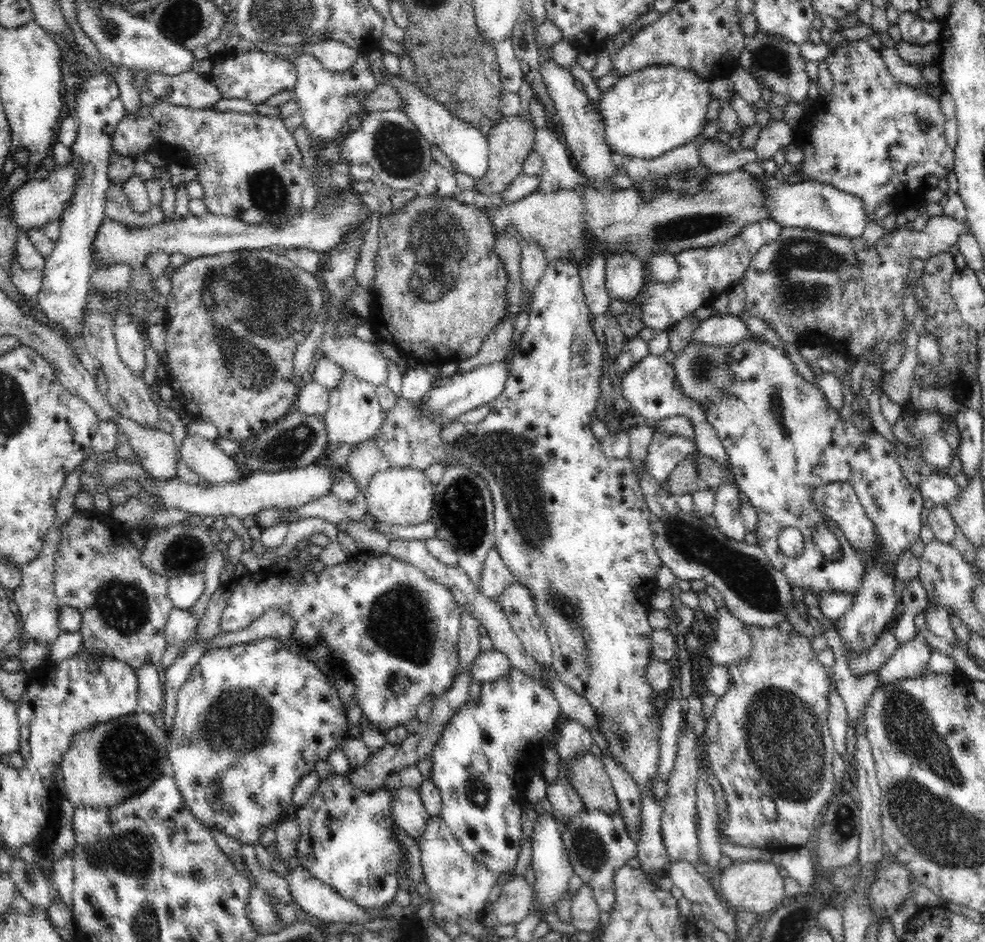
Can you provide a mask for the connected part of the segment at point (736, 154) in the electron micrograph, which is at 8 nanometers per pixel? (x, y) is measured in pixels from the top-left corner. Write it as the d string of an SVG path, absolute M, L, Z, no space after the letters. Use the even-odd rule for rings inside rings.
M706 140L700 146L700 163L713 173L729 173L756 161L754 149L730 149L728 143Z

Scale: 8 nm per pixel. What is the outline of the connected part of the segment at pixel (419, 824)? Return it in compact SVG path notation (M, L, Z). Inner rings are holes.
M400 787L394 790L390 811L400 830L408 832L417 842L422 840L422 832L432 816L426 811L418 789Z

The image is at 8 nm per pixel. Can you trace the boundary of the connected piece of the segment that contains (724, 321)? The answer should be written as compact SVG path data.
M712 314L707 319L699 321L699 327L691 335L690 341L727 347L752 342L755 338L738 316Z

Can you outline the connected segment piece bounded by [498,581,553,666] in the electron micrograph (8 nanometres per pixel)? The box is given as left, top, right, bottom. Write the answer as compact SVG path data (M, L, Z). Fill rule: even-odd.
M519 582L510 584L500 594L500 606L506 613L508 623L512 625L514 634L522 641L529 656L539 663L551 666L553 662L552 645L546 629L535 609L535 602L529 590Z

